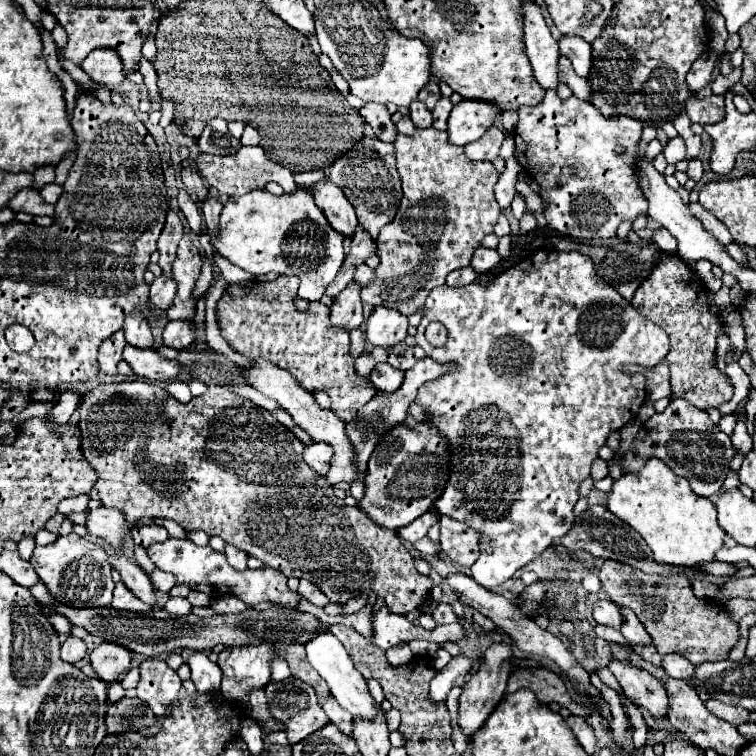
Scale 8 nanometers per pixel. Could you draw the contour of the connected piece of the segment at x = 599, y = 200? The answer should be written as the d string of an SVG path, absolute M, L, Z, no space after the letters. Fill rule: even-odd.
M547 90L545 98L537 106L521 106L519 122L515 126L515 156L525 172L543 188L541 198L545 202L547 226L577 240L613 238L621 222L635 222L637 216L647 214L647 200L635 184L631 172L631 160L635 156L635 144L641 136L643 124L627 116L605 118L591 102L583 102L575 96L561 100L555 90ZM623 146L625 152L617 154L615 148Z

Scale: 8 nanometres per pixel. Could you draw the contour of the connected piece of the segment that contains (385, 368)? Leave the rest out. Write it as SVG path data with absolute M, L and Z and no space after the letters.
M387 362L377 364L369 376L371 384L383 392L395 392L399 388L399 384L403 382L403 372L389 366Z

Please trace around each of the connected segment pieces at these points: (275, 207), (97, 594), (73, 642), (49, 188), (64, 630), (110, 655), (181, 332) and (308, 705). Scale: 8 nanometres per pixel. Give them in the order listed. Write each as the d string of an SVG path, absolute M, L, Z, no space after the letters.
M297 186L295 192L281 196L267 190L231 196L219 218L219 232L221 238L215 242L215 248L221 256L255 276L267 272L297 276L301 280L299 296L311 302L325 294L345 258L345 236L331 228L323 210L315 204L313 192L305 186Z
M75 532L59 536L55 542L47 546L37 546L31 556L31 564L39 574L41 582L61 604L75 608L93 608L111 604L115 582L111 578L109 554L101 546L77 536Z
M67 636L65 642L61 644L61 660L69 662L69 664L77 664L79 660L83 660L83 656L87 654L87 646L81 638L77 636Z
M51 182L51 184L47 184L47 186L43 186L43 188L39 190L39 194L43 196L43 200L45 200L47 204L55 204L55 202L61 198L61 192L63 192L63 186L59 186L59 184L55 184L55 182Z
M51 612L51 614L49 614L49 620L51 620L53 628L57 628L57 634L69 634L69 630L71 630L71 622L69 622L63 614L59 614L59 612Z
M101 642L91 652L91 666L97 672L97 678L105 682L115 682L121 674L125 674L131 668L131 656L133 652L119 644Z
M169 322L163 330L163 346L171 346L171 348L179 348L185 350L189 348L193 342L193 332L191 332L191 324L187 322Z
M289 678L285 682L269 682L263 690L273 718L285 726L289 744L297 744L329 722L317 704L313 686L303 680Z

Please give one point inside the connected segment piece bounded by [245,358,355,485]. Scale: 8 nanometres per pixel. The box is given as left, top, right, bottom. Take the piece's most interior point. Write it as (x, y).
(322, 425)

